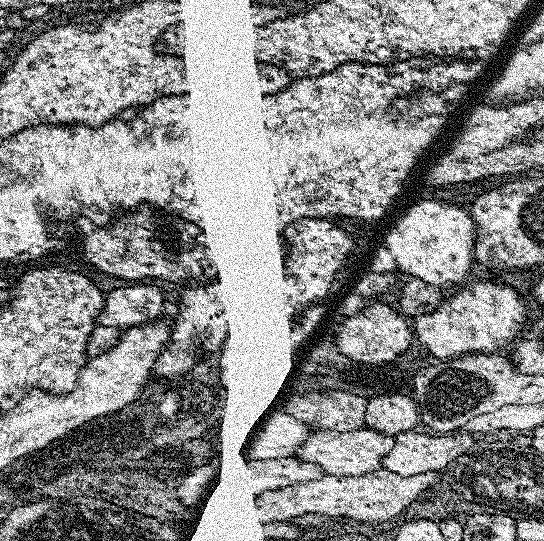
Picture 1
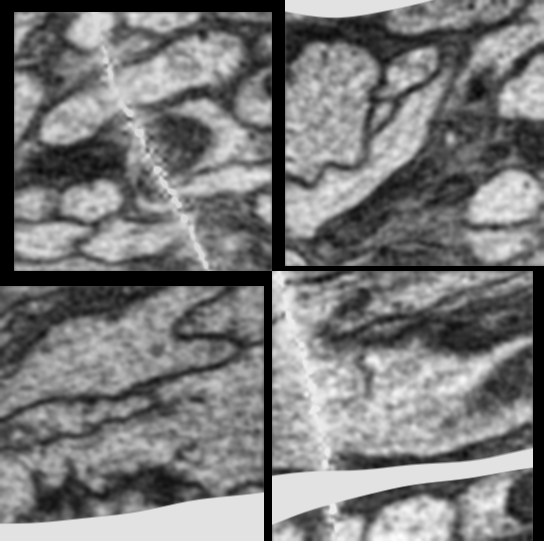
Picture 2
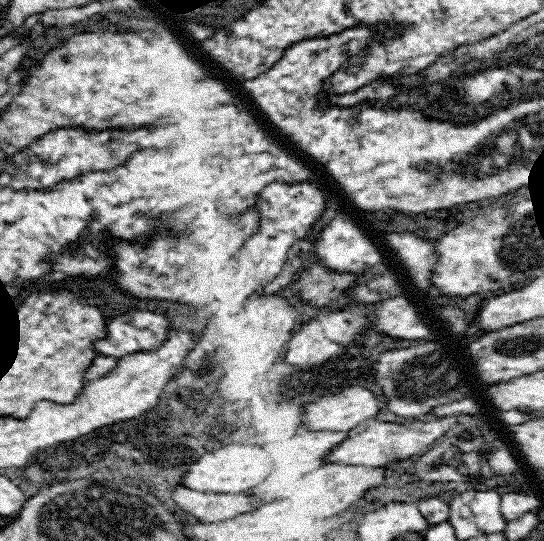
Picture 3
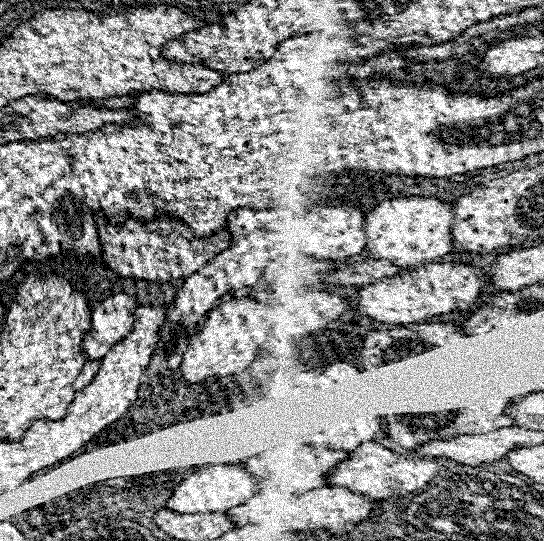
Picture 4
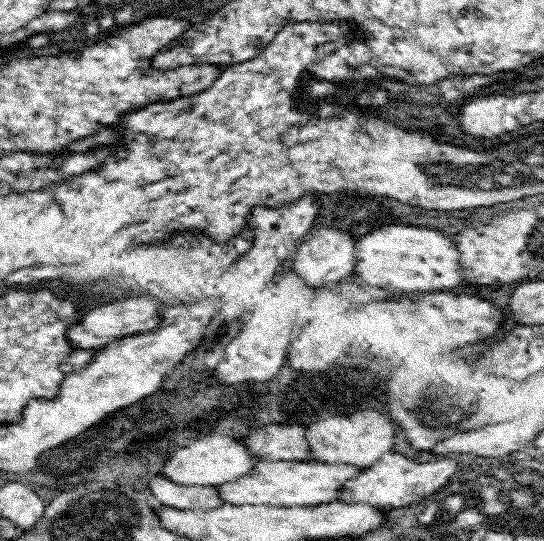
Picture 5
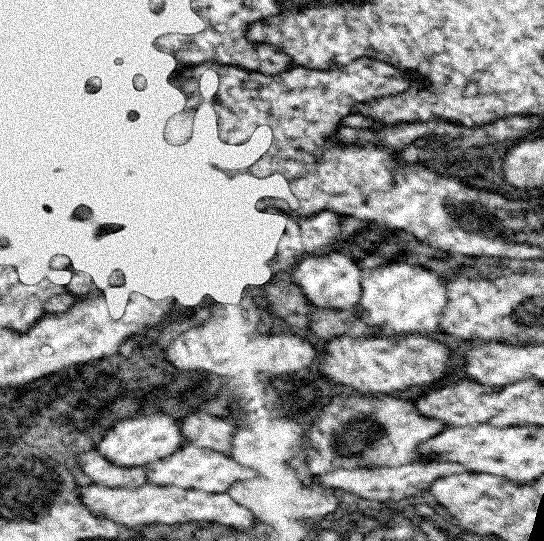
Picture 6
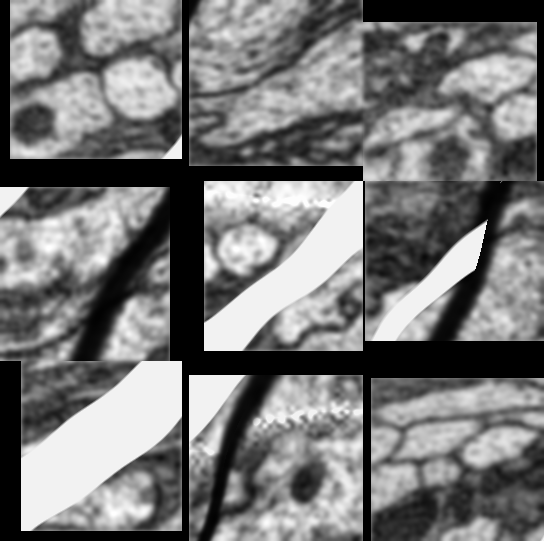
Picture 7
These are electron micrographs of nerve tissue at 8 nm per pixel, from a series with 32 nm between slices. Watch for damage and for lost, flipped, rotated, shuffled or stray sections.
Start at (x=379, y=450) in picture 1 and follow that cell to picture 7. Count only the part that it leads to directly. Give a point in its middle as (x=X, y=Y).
(x=448, y=436)

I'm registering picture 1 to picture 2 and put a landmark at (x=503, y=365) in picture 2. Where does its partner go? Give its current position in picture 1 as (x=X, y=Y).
(x=524, y=125)

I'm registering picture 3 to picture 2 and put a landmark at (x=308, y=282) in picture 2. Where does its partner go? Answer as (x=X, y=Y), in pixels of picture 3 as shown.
(x=318, y=40)

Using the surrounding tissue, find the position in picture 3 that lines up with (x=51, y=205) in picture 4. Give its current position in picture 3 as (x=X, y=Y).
(x=65, y=246)

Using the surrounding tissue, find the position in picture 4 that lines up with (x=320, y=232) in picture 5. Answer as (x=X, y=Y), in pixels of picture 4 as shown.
(x=318, y=211)

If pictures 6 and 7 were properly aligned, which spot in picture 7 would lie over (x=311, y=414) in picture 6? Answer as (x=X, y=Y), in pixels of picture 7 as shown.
(x=498, y=159)

